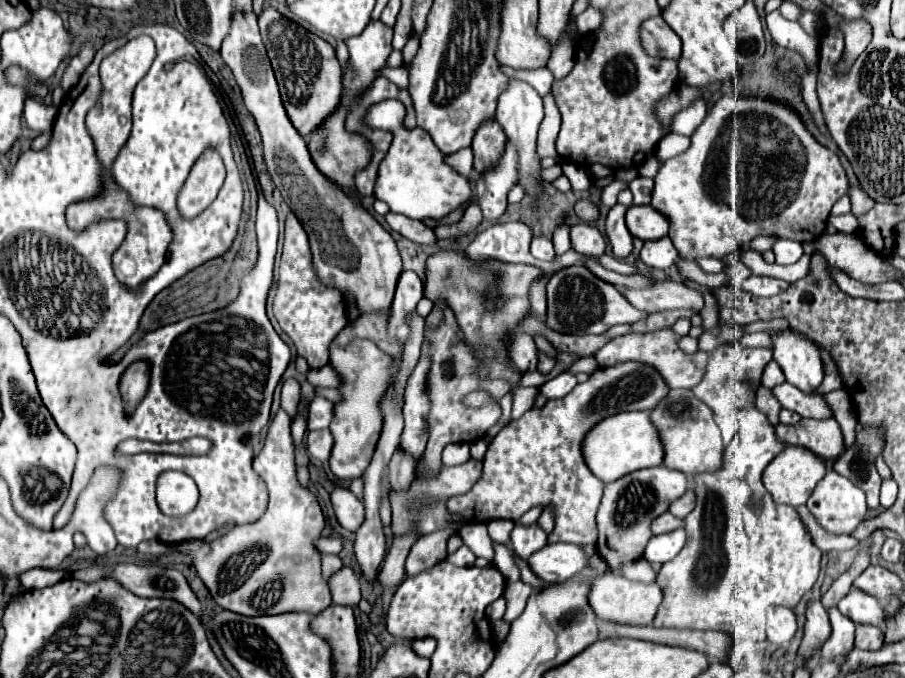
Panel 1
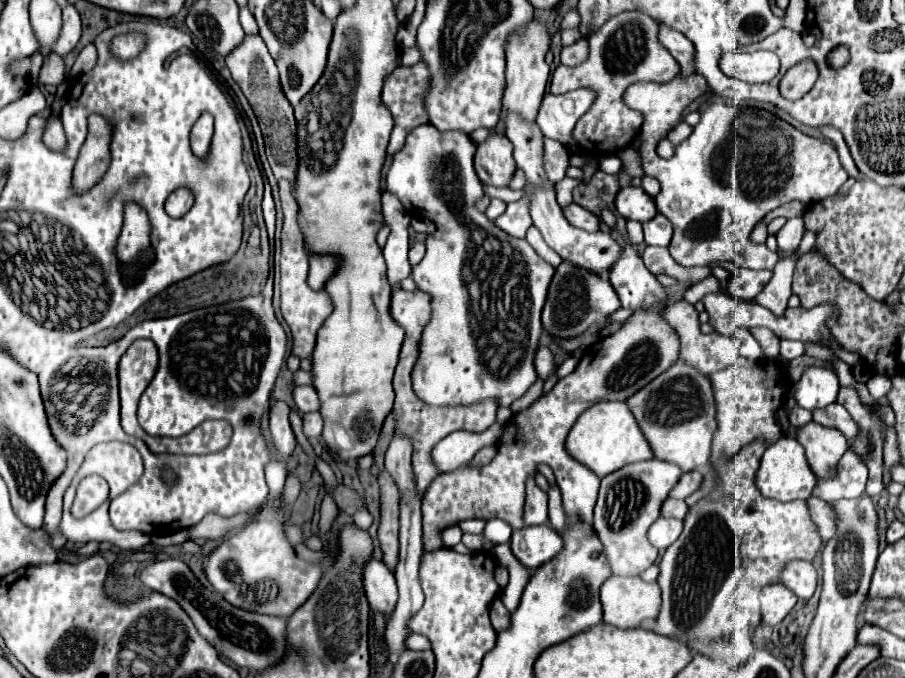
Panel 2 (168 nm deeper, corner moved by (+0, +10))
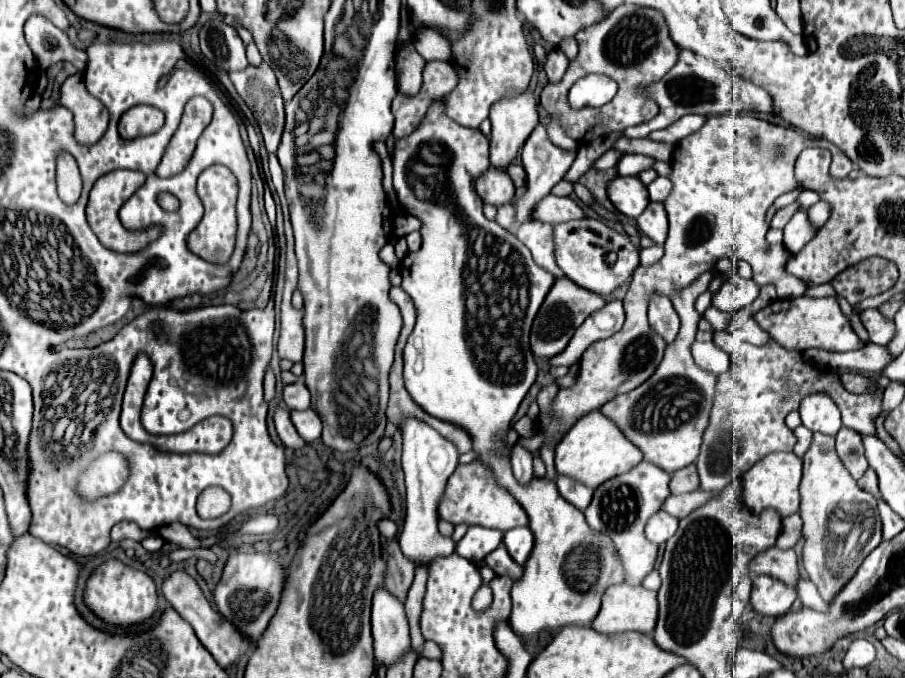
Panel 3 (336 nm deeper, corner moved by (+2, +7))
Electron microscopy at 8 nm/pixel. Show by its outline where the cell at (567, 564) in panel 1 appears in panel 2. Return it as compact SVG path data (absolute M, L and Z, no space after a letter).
M541 524L541 528L513 530L511 534L513 554L521 564L525 564L531 570L539 568L543 562L557 556L561 548L563 540L549 524Z

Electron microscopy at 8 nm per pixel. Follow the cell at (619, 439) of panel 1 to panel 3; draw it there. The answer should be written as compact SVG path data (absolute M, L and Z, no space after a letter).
M593 411L583 415L563 437L563 441L555 447L555 469L561 475L569 475L587 487L599 487L607 479L627 473L635 465L643 461L643 453L619 431L615 421L605 417L601 411Z

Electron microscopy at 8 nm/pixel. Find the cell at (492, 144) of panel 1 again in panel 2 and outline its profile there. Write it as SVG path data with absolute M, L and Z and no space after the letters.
M495 132L477 146L475 154L475 170L485 186L509 186L515 164L513 164L513 146L505 136L497 136Z

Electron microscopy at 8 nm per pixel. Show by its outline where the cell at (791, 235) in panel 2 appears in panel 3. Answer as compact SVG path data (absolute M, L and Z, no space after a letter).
M797 211L783 229L783 243L791 253L797 253L815 235L815 231L817 229L811 227L807 221L807 213Z

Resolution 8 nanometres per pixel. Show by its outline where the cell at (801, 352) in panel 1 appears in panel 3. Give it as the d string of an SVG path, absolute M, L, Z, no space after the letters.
M825 391L809 393L807 397L803 397L799 415L801 415L803 425L811 431L819 431L825 435L837 435L837 431L841 429L839 409Z

